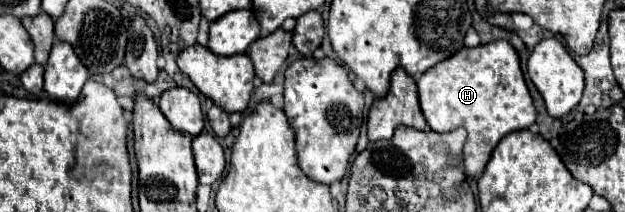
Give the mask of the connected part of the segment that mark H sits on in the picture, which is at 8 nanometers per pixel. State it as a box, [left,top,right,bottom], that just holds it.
[417,41,537,177]

